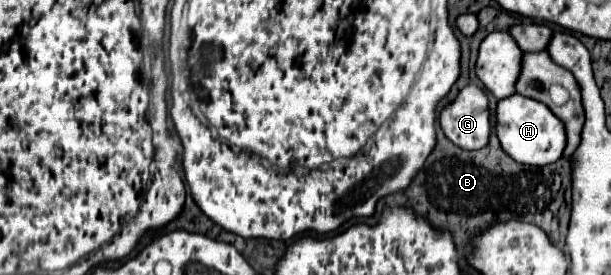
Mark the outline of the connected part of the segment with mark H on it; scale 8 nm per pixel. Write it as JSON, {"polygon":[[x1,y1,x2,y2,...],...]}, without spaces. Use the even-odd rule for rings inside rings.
{"polygon":[[509,95,497,101,495,117,499,123,497,139,503,151,517,163,549,165,561,157,565,149,565,129,563,123,543,103,537,103,535,99,527,99,523,95]]}

